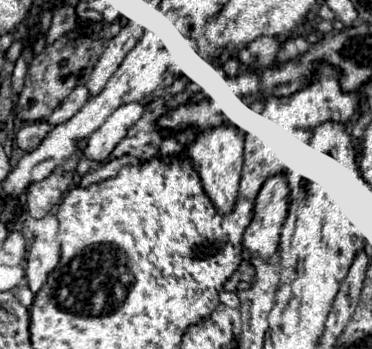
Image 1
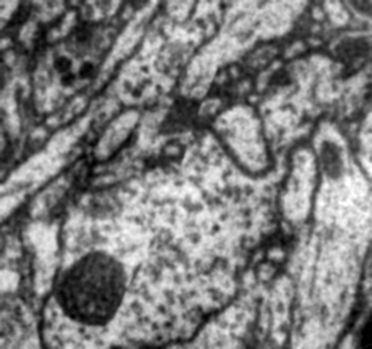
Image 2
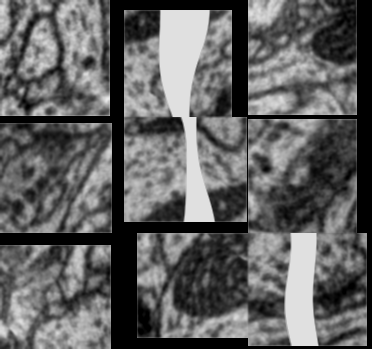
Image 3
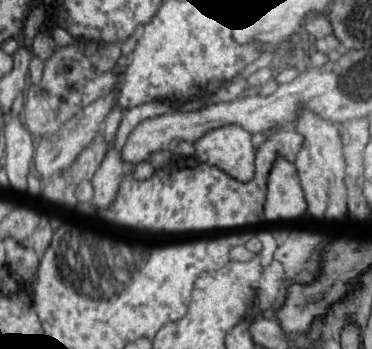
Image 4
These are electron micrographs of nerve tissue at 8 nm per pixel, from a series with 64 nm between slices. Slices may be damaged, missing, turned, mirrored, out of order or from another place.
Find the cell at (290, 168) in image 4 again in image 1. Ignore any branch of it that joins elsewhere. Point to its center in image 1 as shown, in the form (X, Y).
(261, 236)

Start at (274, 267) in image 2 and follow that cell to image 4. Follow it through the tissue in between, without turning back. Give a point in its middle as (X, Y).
(239, 253)

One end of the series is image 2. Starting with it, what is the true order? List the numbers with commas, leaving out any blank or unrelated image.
2, 1, 3, 4

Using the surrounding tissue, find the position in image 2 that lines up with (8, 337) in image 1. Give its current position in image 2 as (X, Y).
(16, 338)

